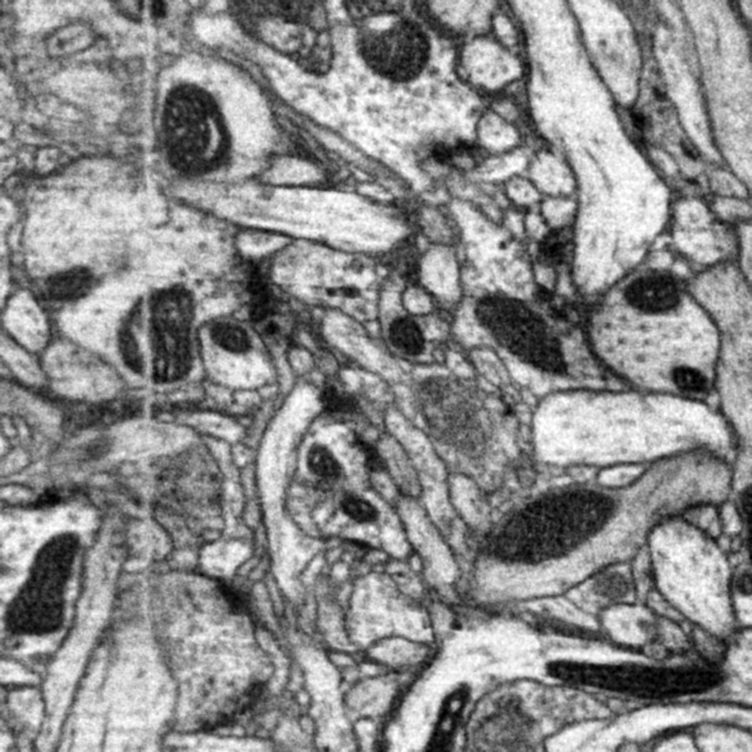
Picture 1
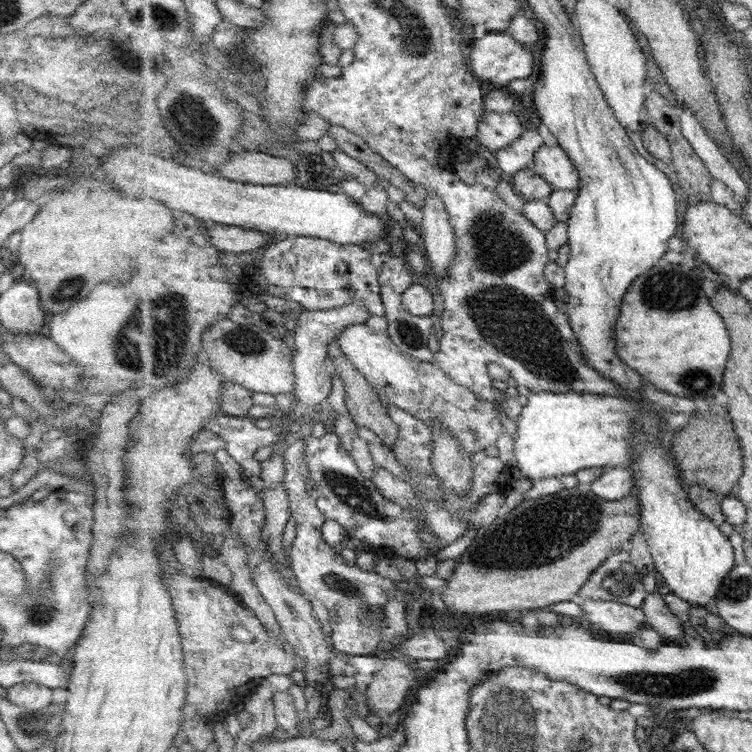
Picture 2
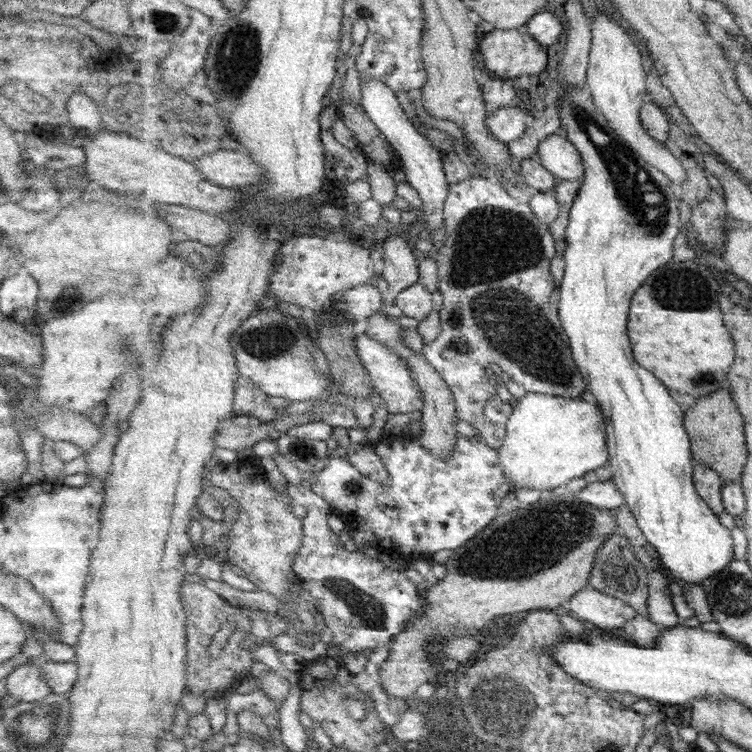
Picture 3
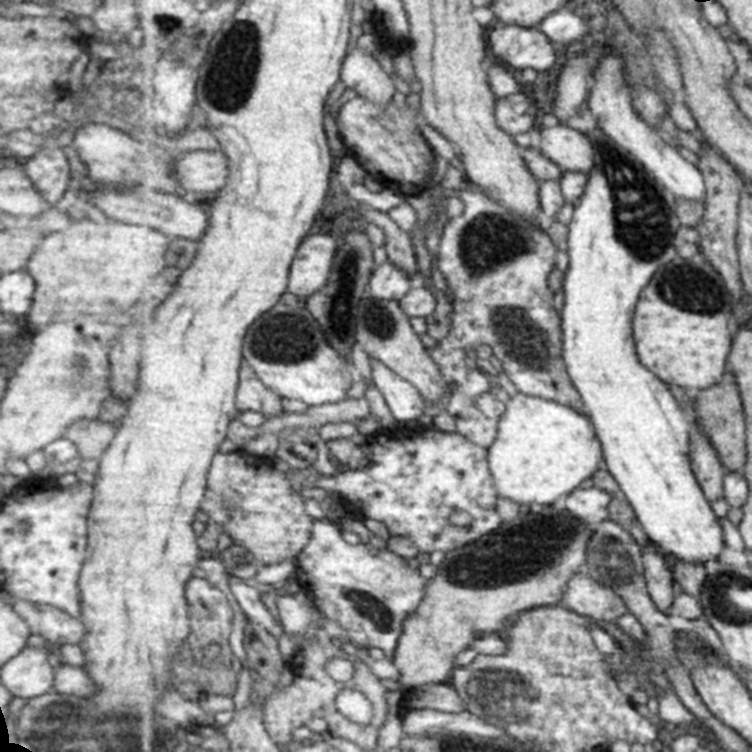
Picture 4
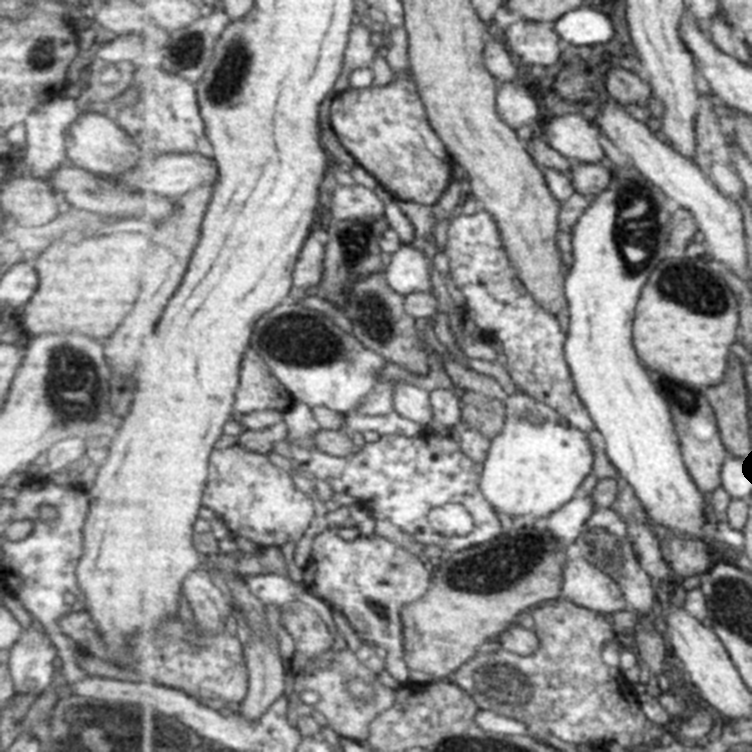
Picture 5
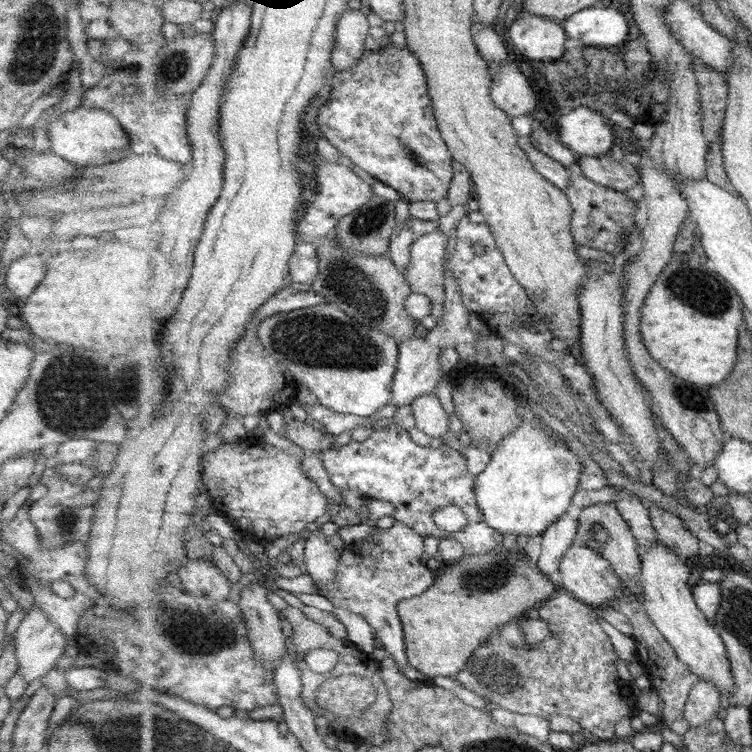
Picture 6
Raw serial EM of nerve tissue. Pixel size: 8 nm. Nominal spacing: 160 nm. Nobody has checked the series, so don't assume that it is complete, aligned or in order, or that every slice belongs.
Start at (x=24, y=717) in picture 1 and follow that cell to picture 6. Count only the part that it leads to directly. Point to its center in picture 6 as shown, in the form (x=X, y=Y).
(x=38, y=644)

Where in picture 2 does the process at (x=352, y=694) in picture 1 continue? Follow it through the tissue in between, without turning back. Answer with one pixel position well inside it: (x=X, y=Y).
(x=387, y=690)

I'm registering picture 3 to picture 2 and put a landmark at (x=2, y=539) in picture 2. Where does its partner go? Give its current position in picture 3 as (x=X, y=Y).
(x=2, y=539)

